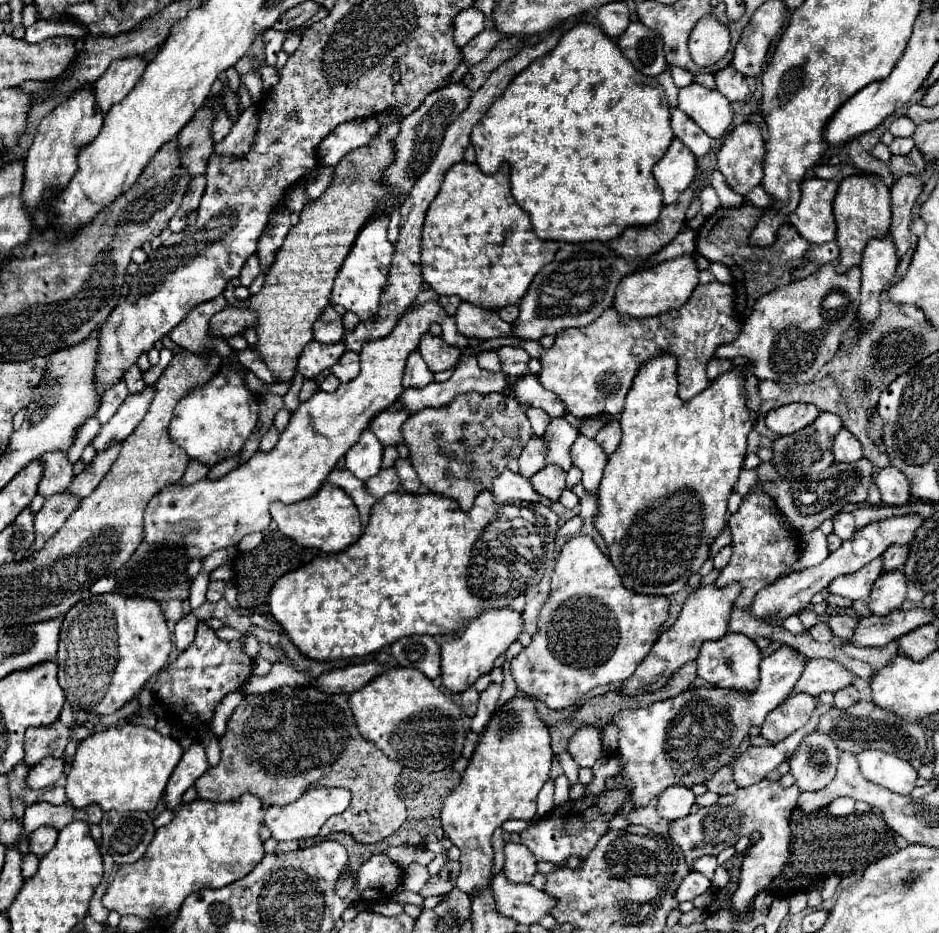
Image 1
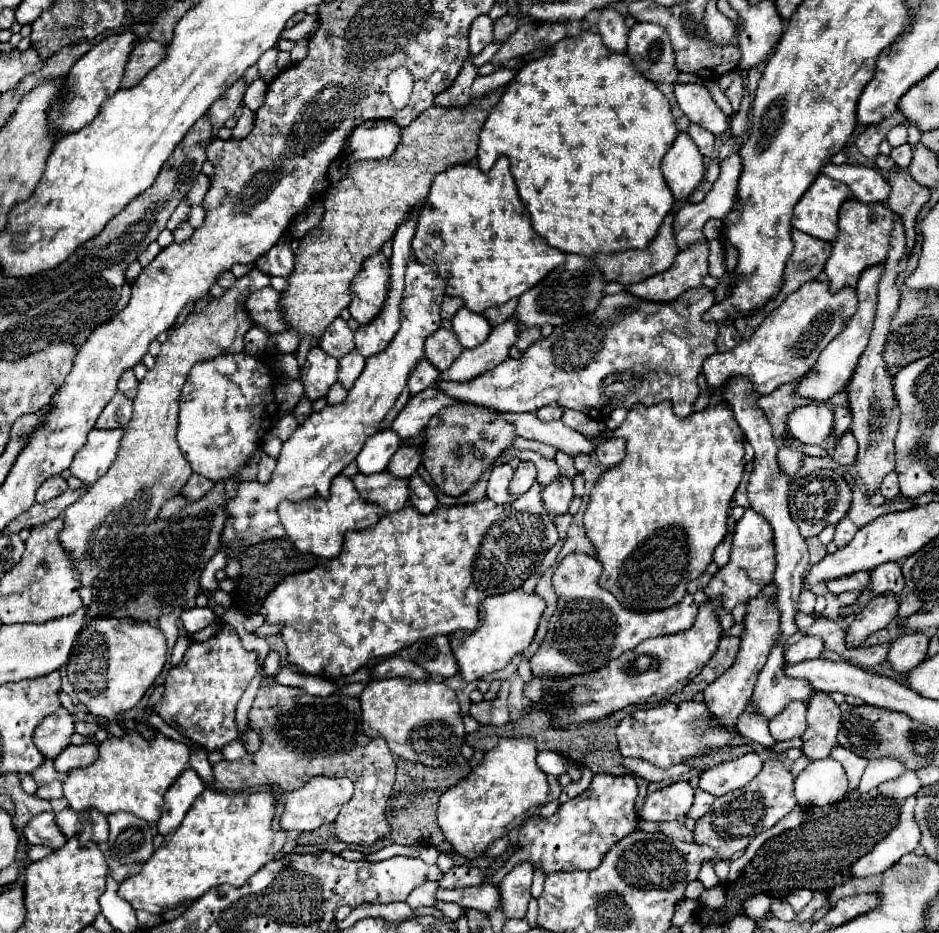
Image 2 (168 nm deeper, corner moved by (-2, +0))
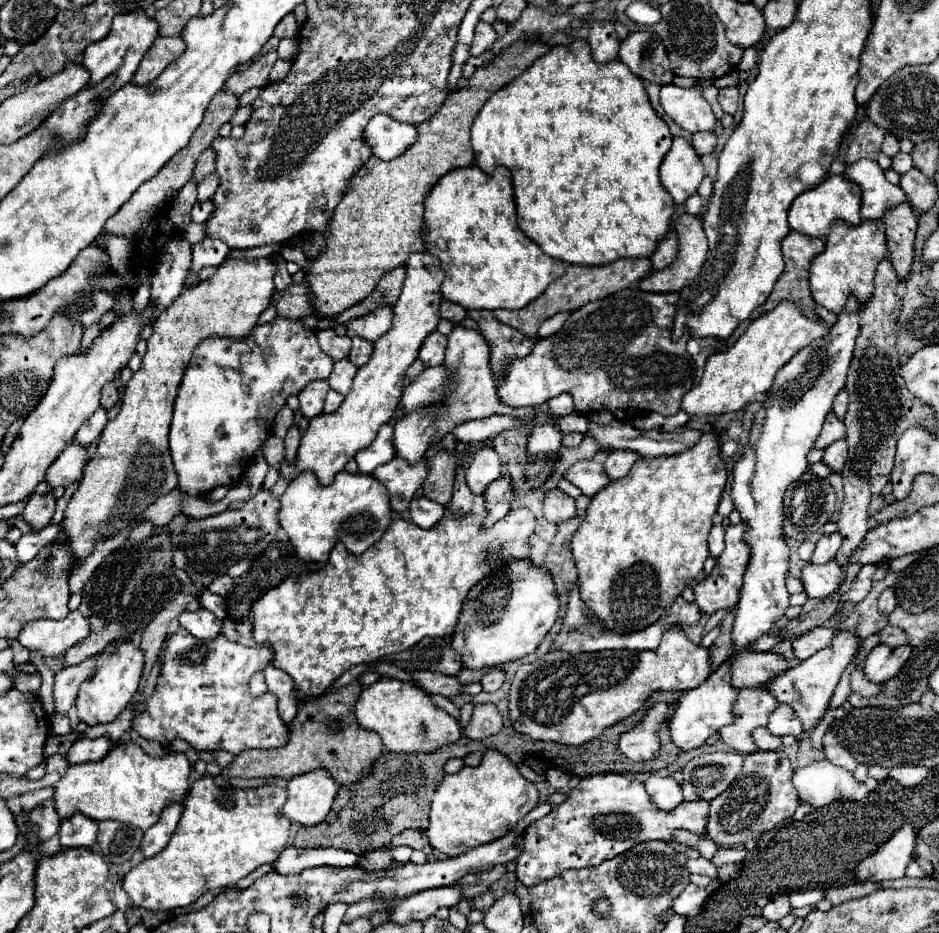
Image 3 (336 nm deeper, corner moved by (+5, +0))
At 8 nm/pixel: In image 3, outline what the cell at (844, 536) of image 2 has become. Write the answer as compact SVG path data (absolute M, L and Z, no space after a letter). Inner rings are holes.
M833 532L833 534L823 534L821 540L817 542L817 548L813 552L811 562L813 564L827 564L829 560L835 558L837 550L841 548L841 534Z

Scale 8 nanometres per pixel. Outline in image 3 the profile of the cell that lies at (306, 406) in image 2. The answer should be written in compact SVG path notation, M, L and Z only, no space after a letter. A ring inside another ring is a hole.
M291 424L291 428L287 430L287 436L285 436L285 458L287 460L295 458L295 452L297 452L297 446L299 446L299 438L301 438L299 426Z

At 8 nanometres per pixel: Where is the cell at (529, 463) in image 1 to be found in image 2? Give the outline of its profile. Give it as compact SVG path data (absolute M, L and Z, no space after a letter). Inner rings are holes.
M522 462L518 468L516 468L516 472L514 472L514 476L512 476L512 482L510 482L510 494L512 496L522 496L530 486L532 486L532 482L536 480L536 466L534 466L534 462Z

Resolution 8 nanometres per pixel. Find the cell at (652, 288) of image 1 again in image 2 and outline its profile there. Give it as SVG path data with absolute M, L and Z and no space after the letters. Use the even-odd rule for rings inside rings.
M696 242L688 250L678 252L674 264L644 282L628 286L628 292L644 300L672 302L690 288L698 288L708 274L708 242Z

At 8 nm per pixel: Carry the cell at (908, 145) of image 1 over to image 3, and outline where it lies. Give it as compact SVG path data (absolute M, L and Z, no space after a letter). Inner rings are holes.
M899 152L899 154L895 154L893 156L893 170L895 172L899 172L899 174L905 174L909 168L913 168L913 160L911 160L911 154L903 154L903 152Z

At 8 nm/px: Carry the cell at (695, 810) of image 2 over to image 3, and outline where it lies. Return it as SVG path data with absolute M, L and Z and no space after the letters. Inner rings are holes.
M601 772L601 774L591 774L587 778L581 778L577 788L573 788L567 794L567 800L559 806L555 806L547 816L541 820L529 824L523 834L523 850L517 858L517 878L523 886L531 888L537 882L545 882L553 878L555 874L561 874L565 870L573 868L591 868L601 864L603 860L609 860L617 854L623 854L623 850L629 850L637 842L645 840L673 840L671 832L675 828L685 828L697 834L705 834L707 826L707 816L709 816L709 802L707 800L693 800L693 802L681 802L675 810L671 812L661 812L653 806L649 800L643 784L639 780L631 780L623 774L613 774L613 772Z

